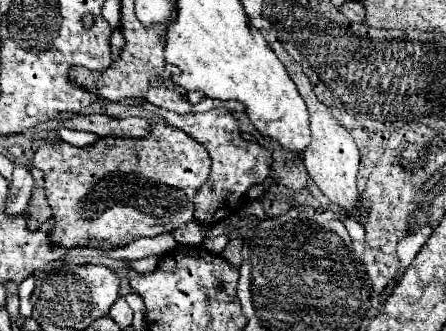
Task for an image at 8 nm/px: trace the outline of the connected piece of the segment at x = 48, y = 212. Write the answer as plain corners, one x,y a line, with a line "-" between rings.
32,169
32,175
34,175
36,183
34,183
34,193
32,193
32,199
30,199
30,205
28,205
28,213
30,213
28,229
36,231
52,217
52,209
48,205
46,193
44,193
44,175
42,175
42,171

